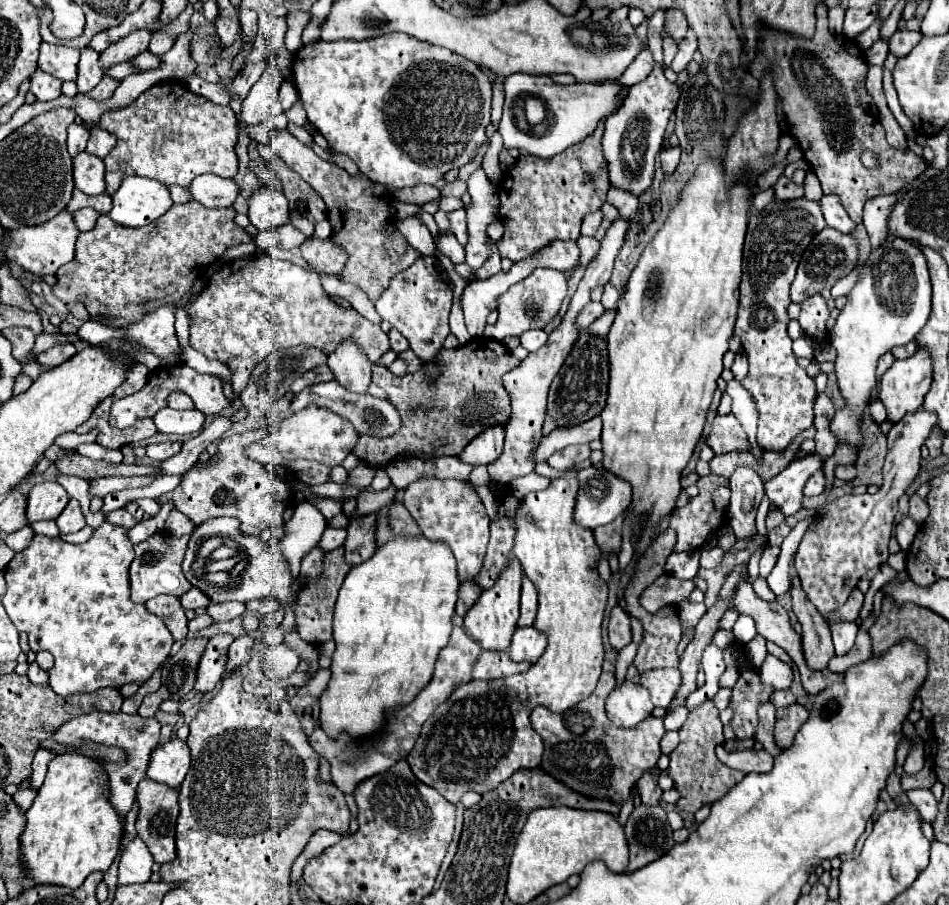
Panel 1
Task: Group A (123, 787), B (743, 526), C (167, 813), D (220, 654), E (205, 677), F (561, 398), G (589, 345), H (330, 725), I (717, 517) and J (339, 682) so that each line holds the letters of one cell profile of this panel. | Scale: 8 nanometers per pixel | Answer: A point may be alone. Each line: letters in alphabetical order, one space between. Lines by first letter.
A
B
C
D E
F G
H J
I

